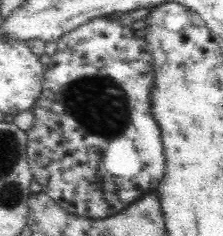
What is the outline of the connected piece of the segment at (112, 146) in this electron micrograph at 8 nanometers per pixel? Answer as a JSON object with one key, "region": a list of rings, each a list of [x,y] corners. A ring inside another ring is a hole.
{"region":[[[104,17],[93,18],[81,24],[76,30],[67,32],[57,42],[57,49],[45,70],[43,89],[40,98],[36,99],[35,105],[31,108],[34,113],[35,123],[27,130],[27,158],[33,179],[40,184],[42,191],[60,208],[69,214],[79,215],[81,218],[106,219],[119,214],[128,208],[134,201],[154,194],[162,182],[165,172],[165,155],[162,141],[160,140],[160,129],[156,119],[150,113],[150,90],[154,82],[154,65],[152,57],[146,51],[148,43],[143,38],[134,36],[132,27],[124,28],[118,20],[110,21]]]}

